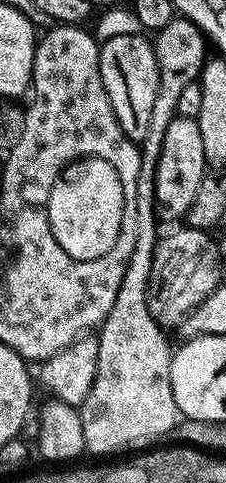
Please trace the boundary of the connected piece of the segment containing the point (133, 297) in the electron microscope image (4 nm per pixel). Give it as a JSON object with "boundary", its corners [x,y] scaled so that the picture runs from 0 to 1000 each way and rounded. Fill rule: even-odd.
{"boundary":[[[779,35],[721,64],[677,75],[673,87],[699,128],[699,199],[690,217],[673,217],[664,273],[619,296],[628,348],[602,375],[602,449],[588,474],[602,499],[584,507],[584,532],[558,545],[549,573],[531,582],[531,607],[513,607],[513,623],[496,623],[478,656],[429,679],[438,731],[416,795],[354,841],[372,921],[381,934],[416,940],[416,946],[504,946],[487,942],[553,925],[606,928],[615,921],[712,911],[699,909],[712,901],[743,899],[796,874],[779,822],[761,822],[761,716],[735,704],[739,687],[690,665],[690,656],[673,656],[673,640],[655,640],[681,518],[699,511],[708,493],[708,447],[699,422],[681,416],[690,342],[708,333],[726,267],[743,267],[752,253],[779,244],[796,184],[863,170],[912,133],[920,83],[845,39]]]}

